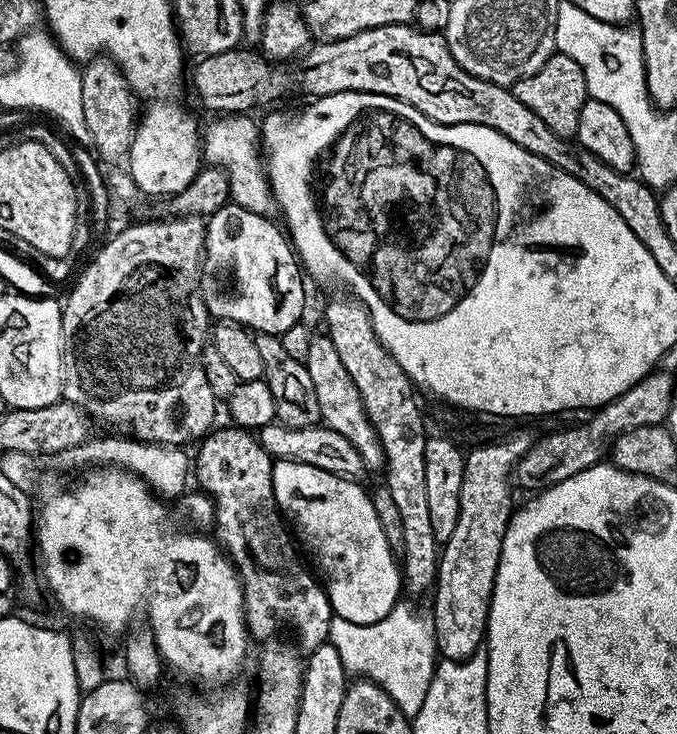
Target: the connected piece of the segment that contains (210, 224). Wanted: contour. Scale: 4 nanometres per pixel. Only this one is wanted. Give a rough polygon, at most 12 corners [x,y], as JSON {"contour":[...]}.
{"contour":[[229,202],[207,217],[209,317],[272,336],[301,323],[289,237]]}

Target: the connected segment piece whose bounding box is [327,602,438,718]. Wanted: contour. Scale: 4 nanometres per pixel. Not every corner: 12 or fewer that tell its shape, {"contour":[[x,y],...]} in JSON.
{"contour":[[397,602],[369,624],[333,615],[345,672],[377,684],[404,716],[438,663],[431,619]]}

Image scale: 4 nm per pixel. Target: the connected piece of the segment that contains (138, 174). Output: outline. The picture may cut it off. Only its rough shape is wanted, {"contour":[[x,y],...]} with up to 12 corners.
{"contour":[[152,104],[135,129],[126,171],[167,198],[202,164],[176,104]]}

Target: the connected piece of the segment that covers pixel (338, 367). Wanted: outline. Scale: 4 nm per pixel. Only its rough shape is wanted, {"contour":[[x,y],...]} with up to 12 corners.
{"contour":[[327,334],[313,335],[306,363],[321,421],[354,442],[367,469],[384,451],[358,386]]}

